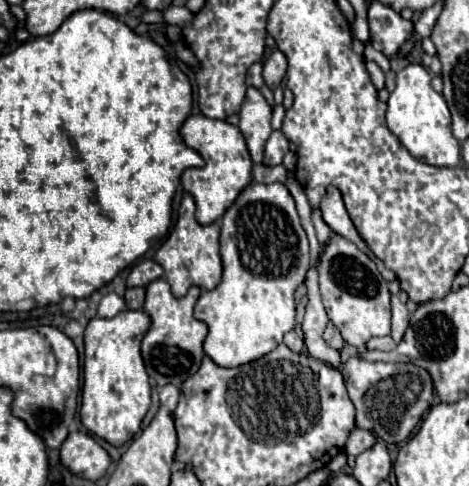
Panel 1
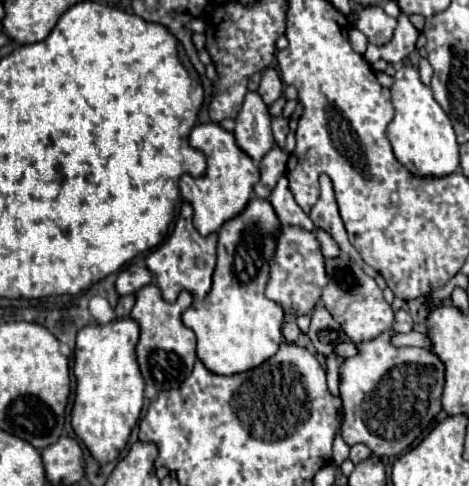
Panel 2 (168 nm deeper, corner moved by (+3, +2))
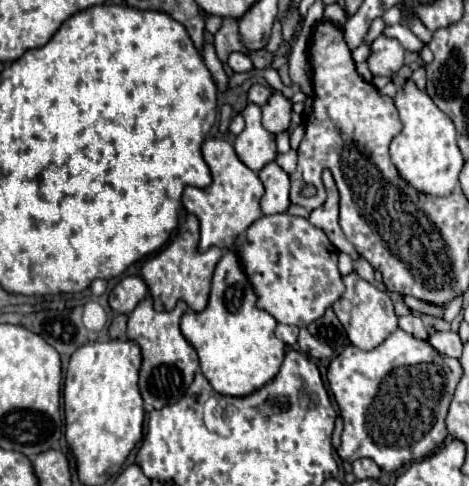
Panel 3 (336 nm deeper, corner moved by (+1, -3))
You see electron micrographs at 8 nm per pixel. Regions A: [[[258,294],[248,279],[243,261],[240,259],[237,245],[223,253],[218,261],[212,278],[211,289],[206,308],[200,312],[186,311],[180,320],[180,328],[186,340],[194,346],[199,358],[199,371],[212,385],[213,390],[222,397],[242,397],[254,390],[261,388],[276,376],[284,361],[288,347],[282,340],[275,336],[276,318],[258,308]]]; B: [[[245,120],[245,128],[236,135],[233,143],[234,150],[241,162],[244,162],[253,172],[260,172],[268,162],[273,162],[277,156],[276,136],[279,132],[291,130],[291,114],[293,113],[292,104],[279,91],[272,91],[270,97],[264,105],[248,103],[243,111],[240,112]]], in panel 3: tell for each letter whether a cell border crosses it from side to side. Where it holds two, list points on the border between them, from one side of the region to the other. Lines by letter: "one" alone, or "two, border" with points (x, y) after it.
A: one
B: two, border (261, 107), (261, 123), (274, 135)

